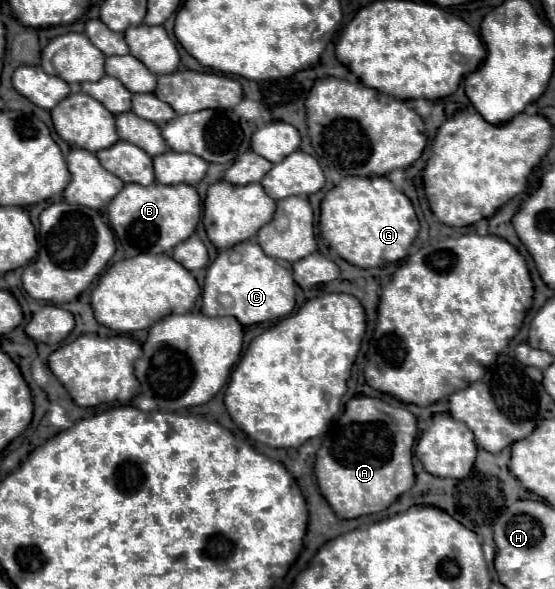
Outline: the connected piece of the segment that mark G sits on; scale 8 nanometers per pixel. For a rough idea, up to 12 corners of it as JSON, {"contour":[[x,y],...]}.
{"contour":[[347,176],[319,230],[349,264],[403,260],[419,232],[385,176]]}

